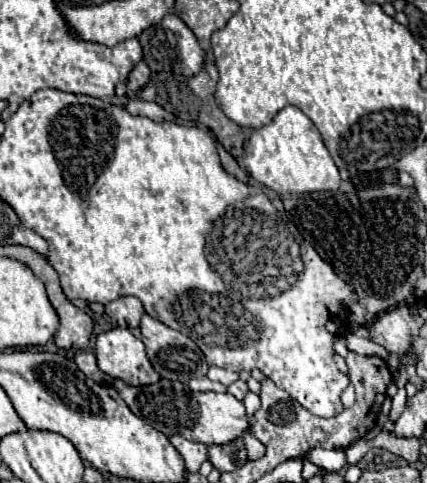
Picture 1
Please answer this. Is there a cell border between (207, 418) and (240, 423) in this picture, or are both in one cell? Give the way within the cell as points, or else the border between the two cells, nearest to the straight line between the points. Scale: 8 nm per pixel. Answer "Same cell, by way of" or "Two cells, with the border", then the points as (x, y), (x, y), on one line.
Same cell, by way of (220, 421)

